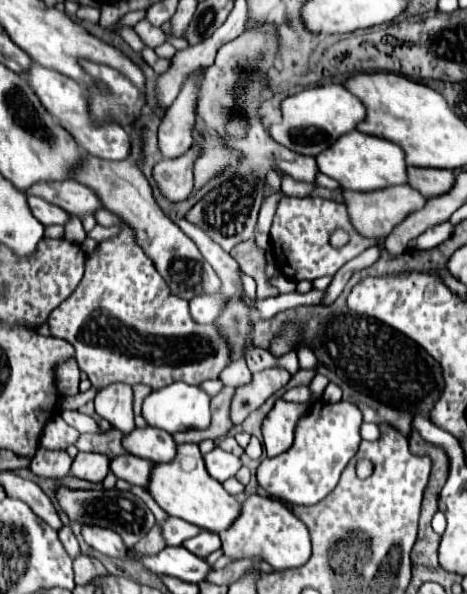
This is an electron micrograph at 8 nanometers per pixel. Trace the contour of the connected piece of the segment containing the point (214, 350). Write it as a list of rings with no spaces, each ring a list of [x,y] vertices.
[[[121,224],[117,236],[97,244],[97,250],[85,260],[85,276],[69,300],[55,308],[47,320],[51,336],[63,338],[73,344],[79,368],[89,376],[95,390],[103,390],[109,384],[123,382],[129,386],[147,384],[151,390],[169,386],[177,380],[187,384],[201,384],[205,380],[219,378],[221,370],[231,362],[231,344],[219,332],[217,324],[197,324],[191,318],[189,302],[171,296],[165,280],[159,276],[151,258],[139,248],[135,232],[127,224]]]

